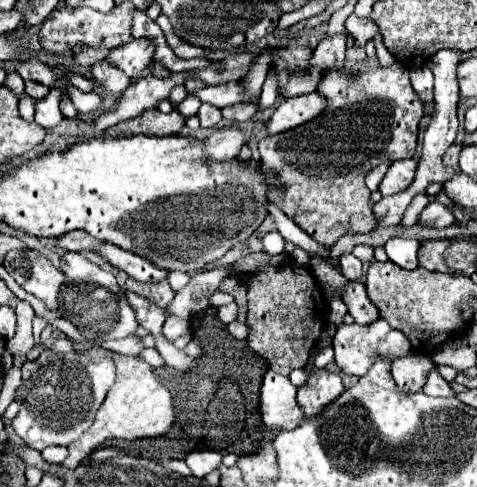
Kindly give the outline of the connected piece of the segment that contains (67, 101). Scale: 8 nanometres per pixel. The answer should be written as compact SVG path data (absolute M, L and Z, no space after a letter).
M62 95L62 99L60 99L60 111L62 111L62 115L66 119L76 119L76 115L78 115L78 111L76 111L76 107L74 107L74 103L72 103L72 99L68 95Z

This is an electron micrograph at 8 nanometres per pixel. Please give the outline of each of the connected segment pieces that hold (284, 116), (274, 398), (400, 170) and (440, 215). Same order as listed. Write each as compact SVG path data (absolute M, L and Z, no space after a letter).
M318 93L300 95L298 99L286 99L282 105L276 107L276 111L272 113L272 117L266 123L268 135L276 135L282 131L294 129L294 127L310 121L318 113L322 113L322 109L324 109L324 99Z
M266 371L260 389L260 415L266 427L272 429L294 429L304 413L296 401L296 387L288 377Z
M416 157L394 161L392 167L388 169L386 177L380 183L380 193L382 195L392 195L392 193L398 193L398 191L406 189L412 183L416 167L418 167L418 159Z
M434 201L434 203L430 203L430 205L420 213L420 219L418 219L418 221L424 223L424 225L428 225L428 227L440 229L440 227L452 225L454 215L452 215L452 209L450 209L450 207L440 205L440 203Z

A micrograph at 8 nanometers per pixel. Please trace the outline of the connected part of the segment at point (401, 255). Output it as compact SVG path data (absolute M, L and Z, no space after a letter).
M390 239L390 243L384 245L388 259L402 269L416 269L418 267L418 241L412 239Z

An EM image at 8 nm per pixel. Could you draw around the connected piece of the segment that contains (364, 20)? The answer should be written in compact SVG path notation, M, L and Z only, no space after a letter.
M350 15L346 19L346 31L350 35L354 35L356 45L366 45L370 39L374 39L374 35L378 33L378 27L374 21L370 21L368 17L358 17L358 15Z

